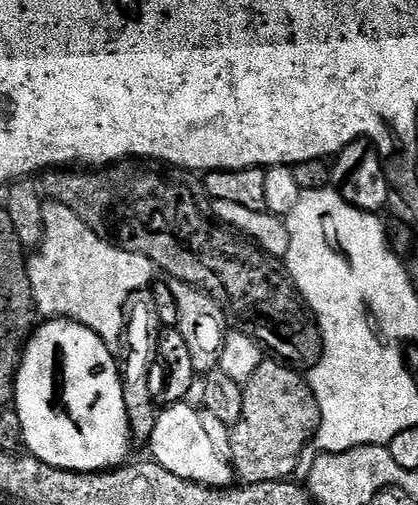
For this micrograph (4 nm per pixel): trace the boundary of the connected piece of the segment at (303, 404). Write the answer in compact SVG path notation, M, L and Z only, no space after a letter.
M265 358L253 378L242 385L240 420L231 428L231 463L243 484L287 480L299 464L303 447L309 444L317 427L319 407L307 377L302 371Z

